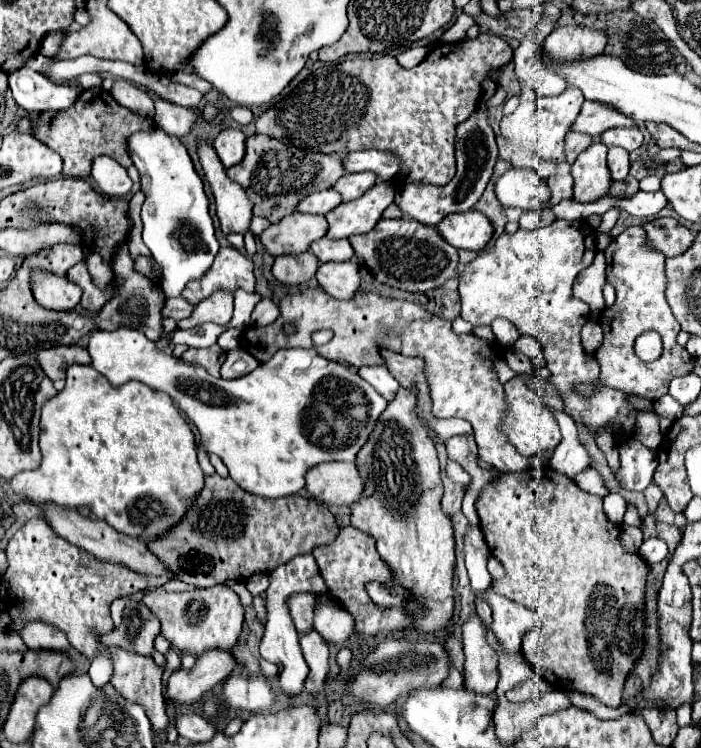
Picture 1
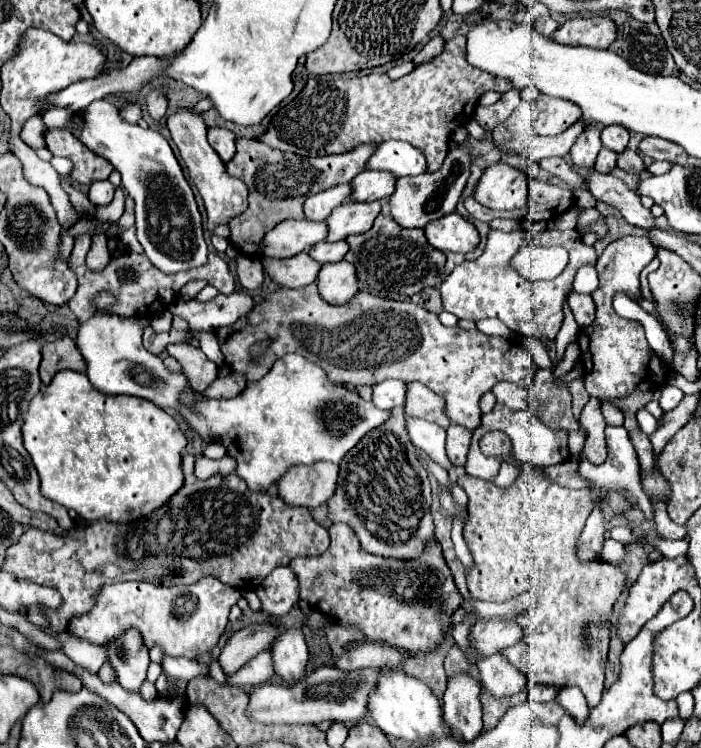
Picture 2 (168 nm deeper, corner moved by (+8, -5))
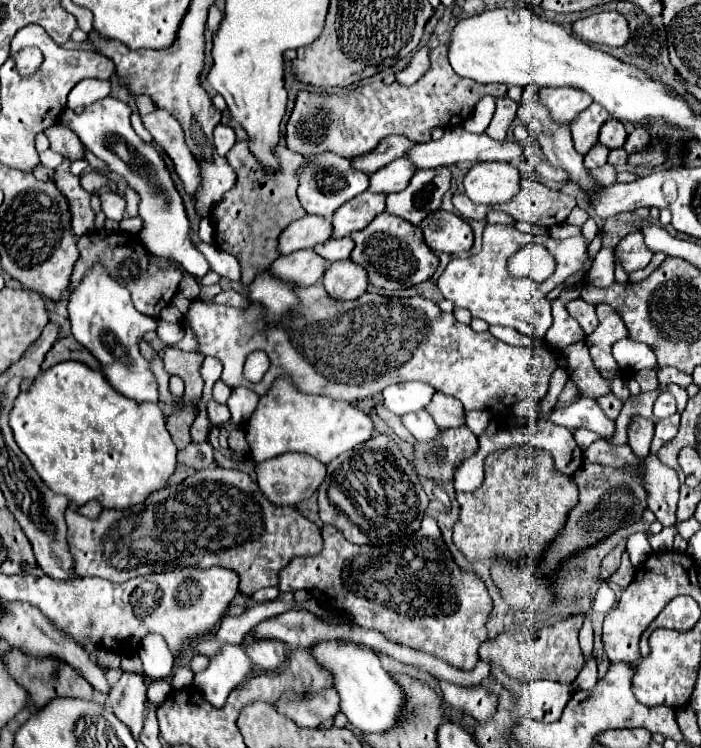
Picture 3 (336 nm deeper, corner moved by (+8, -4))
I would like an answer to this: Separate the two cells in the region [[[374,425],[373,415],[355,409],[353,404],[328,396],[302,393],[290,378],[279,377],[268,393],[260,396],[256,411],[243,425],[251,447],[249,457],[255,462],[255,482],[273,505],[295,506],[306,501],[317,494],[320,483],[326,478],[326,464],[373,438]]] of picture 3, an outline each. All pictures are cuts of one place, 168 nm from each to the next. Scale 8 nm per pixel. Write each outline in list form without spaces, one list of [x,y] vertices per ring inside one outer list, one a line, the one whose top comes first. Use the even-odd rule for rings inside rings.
[[[284,376],[272,384],[268,393],[260,396],[256,411],[243,425],[243,429],[251,447],[249,457],[253,462],[295,452],[328,464],[342,453],[373,438],[374,425],[373,415],[355,409],[353,404],[328,396],[302,393],[290,378]]]
[[[288,452],[262,462],[255,462],[258,487],[273,505],[295,506],[317,494],[320,483],[326,478],[326,464],[303,453]]]

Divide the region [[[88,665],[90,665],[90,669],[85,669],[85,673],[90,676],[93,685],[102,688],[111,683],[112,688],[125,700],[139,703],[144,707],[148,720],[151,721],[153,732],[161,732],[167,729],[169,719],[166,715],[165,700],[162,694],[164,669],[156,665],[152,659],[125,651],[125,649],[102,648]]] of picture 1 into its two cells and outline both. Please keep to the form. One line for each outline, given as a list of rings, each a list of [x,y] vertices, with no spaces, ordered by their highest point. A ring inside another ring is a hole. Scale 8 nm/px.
[[[100,649],[95,655],[94,660],[91,660],[88,665],[90,665],[90,669],[85,669],[85,673],[90,676],[93,685],[102,688],[112,683],[113,659],[106,649]]]
[[[107,648],[111,658],[113,659],[113,678],[112,678],[112,688],[124,697],[125,700],[132,703],[139,703],[142,705],[148,716],[148,720],[151,721],[153,732],[161,732],[167,729],[169,726],[169,719],[164,707],[164,697],[163,697],[163,670],[156,663],[148,658],[136,653],[125,651],[125,649],[120,648]]]

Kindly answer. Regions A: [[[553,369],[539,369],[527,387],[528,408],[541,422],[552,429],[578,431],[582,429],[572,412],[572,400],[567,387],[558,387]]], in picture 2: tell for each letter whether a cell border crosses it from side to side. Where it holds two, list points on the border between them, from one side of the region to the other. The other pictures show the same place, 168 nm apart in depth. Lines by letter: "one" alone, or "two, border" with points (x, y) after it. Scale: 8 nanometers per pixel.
A: one

